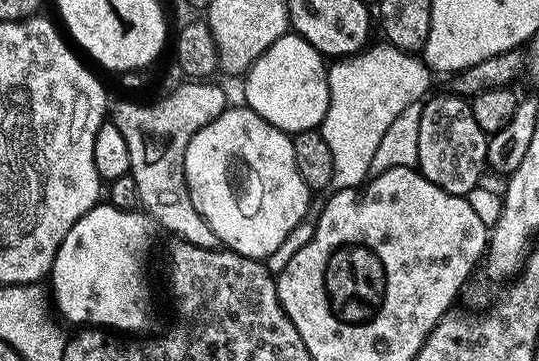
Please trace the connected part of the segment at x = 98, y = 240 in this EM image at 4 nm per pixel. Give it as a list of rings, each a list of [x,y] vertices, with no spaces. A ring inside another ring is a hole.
[[[99,205],[84,213],[84,217],[68,229],[68,237],[64,237],[50,266],[48,291],[56,311],[58,306],[59,313],[70,323],[109,329],[114,333],[142,333],[138,331],[144,330],[150,323],[150,283],[146,280],[146,262],[150,259],[150,246],[154,243],[153,230],[151,220],[141,210],[121,211],[109,205]]]

